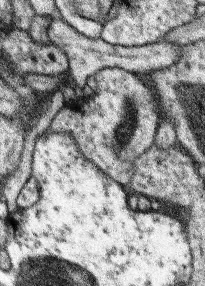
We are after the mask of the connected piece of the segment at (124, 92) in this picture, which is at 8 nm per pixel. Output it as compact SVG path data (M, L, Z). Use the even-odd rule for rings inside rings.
M105 68L95 78L98 82L95 95L85 99L77 109L62 110L50 131L71 132L87 158L126 187L135 176L137 158L156 144L158 120L162 114L158 114L158 102L152 88L136 74L121 68Z

